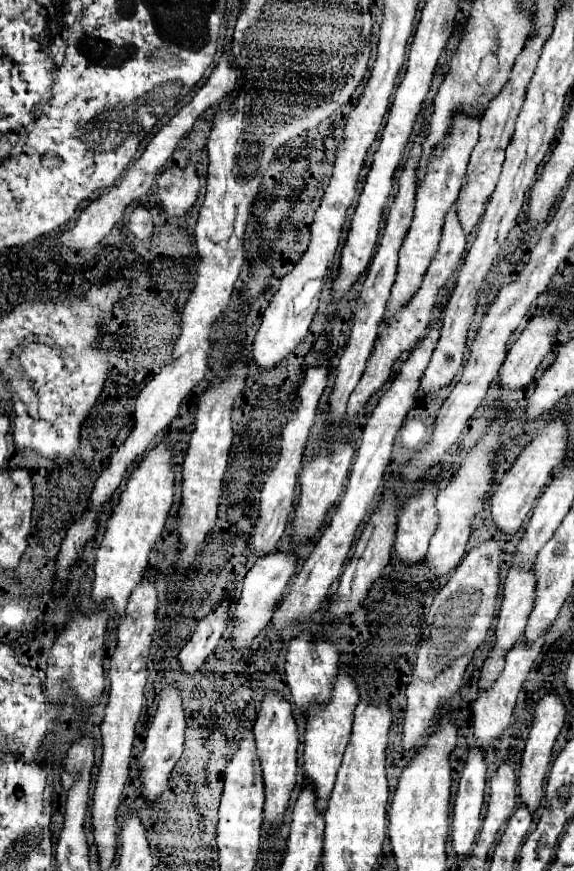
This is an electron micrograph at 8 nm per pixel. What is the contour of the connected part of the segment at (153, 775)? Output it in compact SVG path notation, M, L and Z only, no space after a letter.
M177 683L167 685L161 691L161 701L159 707L153 715L151 727L147 731L145 737L145 751L139 757L139 783L143 787L143 795L149 801L157 801L159 795L163 793L163 789L167 789L167 781L169 775L175 767L175 763L179 761L181 753L183 753L183 733L185 733L185 709L183 709L183 697L181 697L181 687Z

